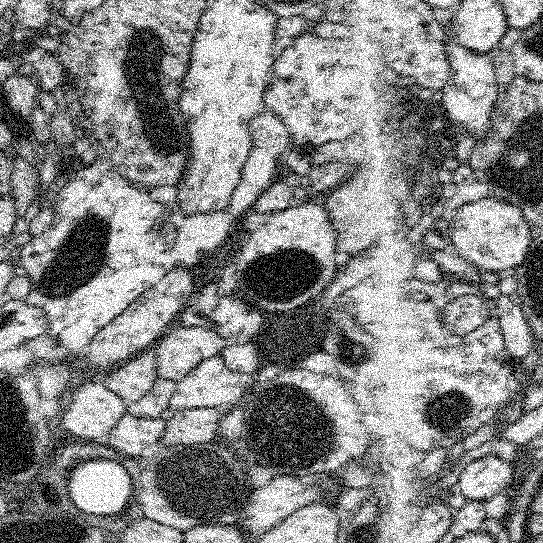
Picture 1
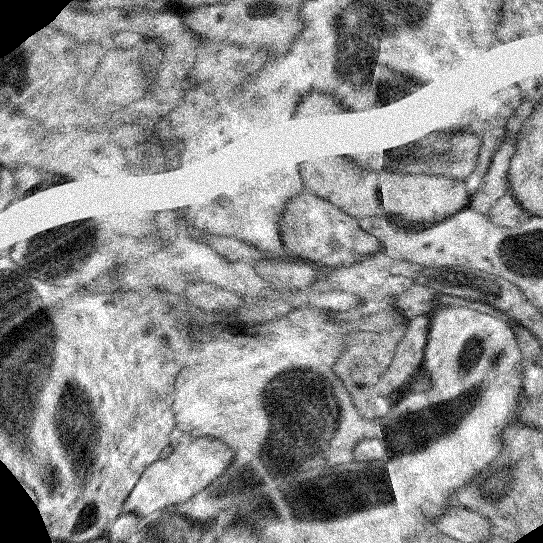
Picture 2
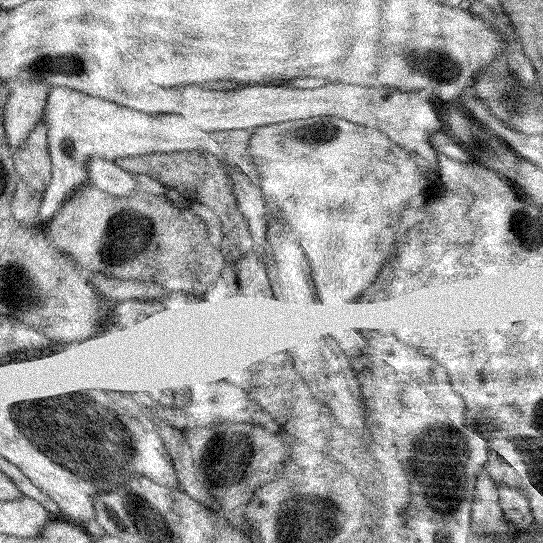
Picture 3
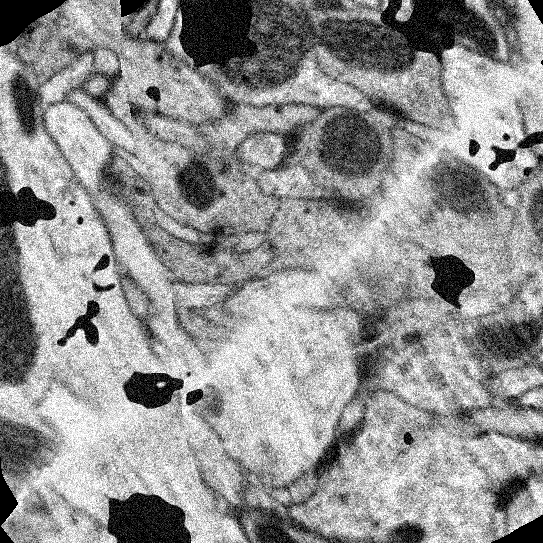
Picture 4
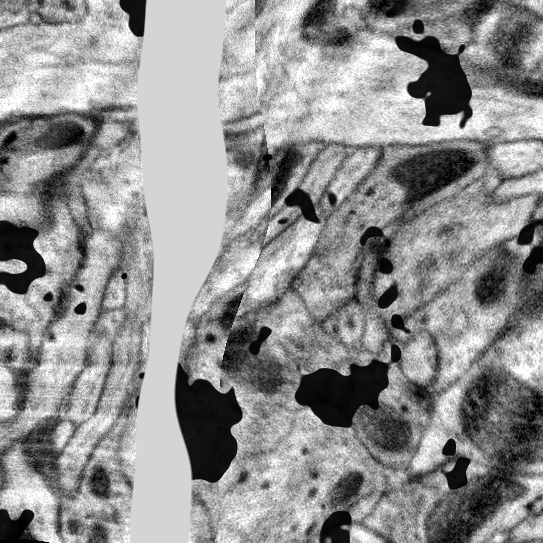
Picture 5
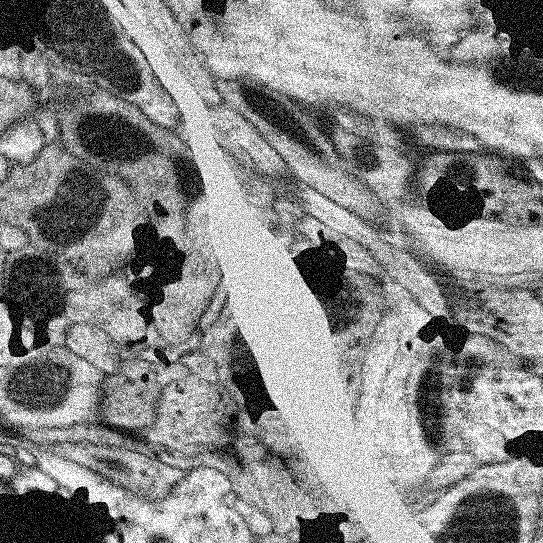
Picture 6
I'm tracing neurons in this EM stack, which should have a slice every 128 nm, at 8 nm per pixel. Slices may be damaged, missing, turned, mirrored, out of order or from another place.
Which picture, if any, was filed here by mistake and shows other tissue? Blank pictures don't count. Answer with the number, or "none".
1

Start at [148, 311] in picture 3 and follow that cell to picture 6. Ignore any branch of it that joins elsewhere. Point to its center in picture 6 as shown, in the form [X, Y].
[92, 345]

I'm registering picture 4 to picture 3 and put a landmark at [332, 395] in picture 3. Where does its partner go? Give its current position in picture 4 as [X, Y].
[371, 284]

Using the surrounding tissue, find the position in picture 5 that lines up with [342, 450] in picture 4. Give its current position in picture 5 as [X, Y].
[88, 242]

